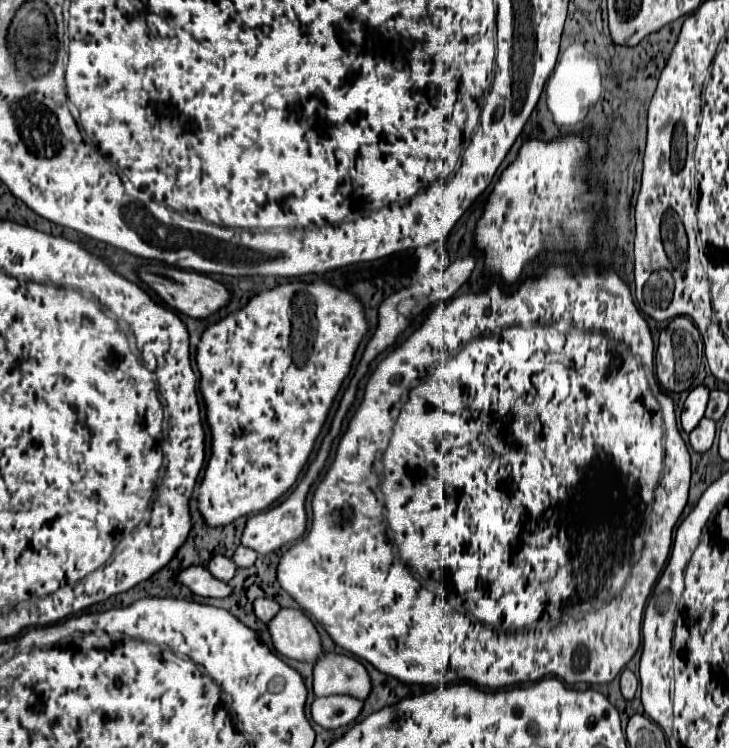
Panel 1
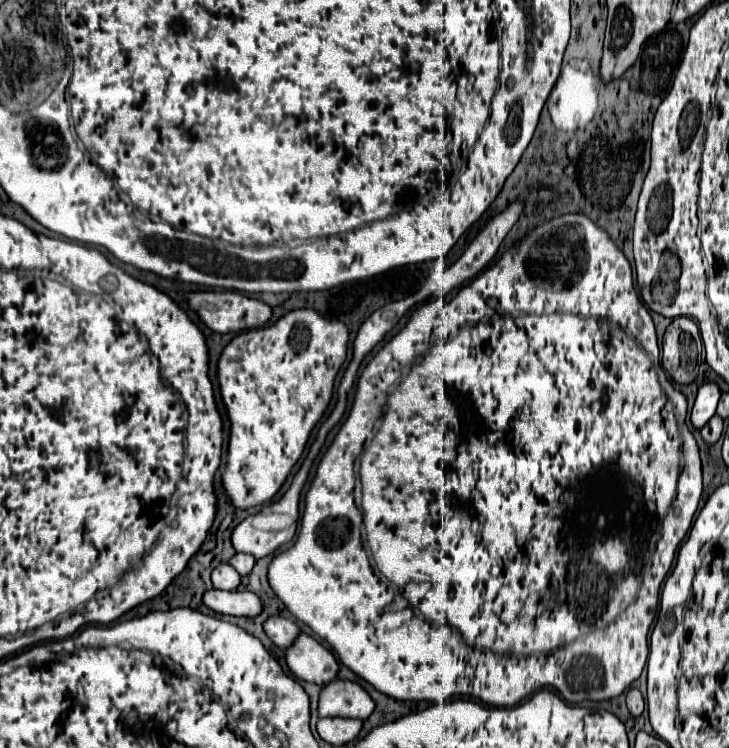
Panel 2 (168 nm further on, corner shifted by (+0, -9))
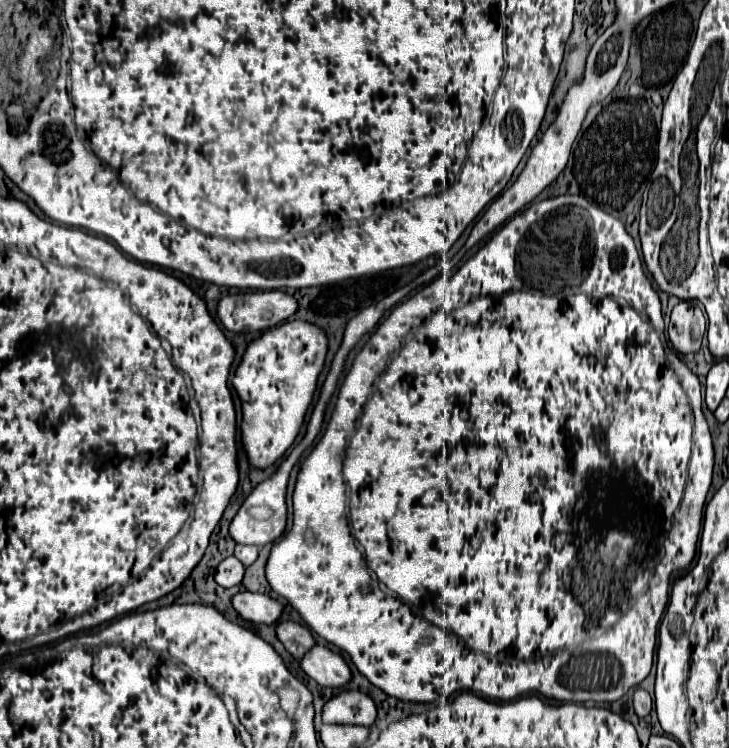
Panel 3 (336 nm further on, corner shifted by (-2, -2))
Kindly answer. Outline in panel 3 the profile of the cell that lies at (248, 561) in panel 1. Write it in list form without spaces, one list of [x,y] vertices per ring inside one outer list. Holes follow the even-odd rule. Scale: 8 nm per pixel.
[[[236,544],[236,550],[234,550],[234,556],[244,564],[244,566],[250,566],[256,556],[258,556],[258,548],[256,546],[244,546],[244,544]]]

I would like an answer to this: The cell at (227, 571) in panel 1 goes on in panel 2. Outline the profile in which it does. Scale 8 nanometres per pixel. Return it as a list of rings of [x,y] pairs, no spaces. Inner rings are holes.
[[[222,563],[212,571],[212,583],[214,583],[216,589],[226,589],[226,591],[238,589],[240,579],[242,577],[238,575],[238,571],[228,563]]]

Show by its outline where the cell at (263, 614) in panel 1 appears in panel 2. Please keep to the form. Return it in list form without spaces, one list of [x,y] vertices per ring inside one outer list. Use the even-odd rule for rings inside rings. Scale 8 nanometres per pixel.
[[[268,617],[264,621],[264,631],[266,635],[272,639],[274,645],[278,645],[280,649],[286,649],[300,633],[298,625],[292,623],[290,619],[284,619],[284,617]]]

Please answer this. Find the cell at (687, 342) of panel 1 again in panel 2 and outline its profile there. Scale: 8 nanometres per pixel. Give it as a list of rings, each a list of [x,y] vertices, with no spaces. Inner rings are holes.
[[[688,317],[674,319],[662,341],[662,367],[676,385],[690,385],[696,379],[702,337],[698,325]]]

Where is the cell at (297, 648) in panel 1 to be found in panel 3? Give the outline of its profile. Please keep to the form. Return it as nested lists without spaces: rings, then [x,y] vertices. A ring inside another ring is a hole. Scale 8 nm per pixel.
[[[314,646],[300,666],[312,680],[326,688],[340,688],[352,680],[352,672],[344,658],[326,646]]]

